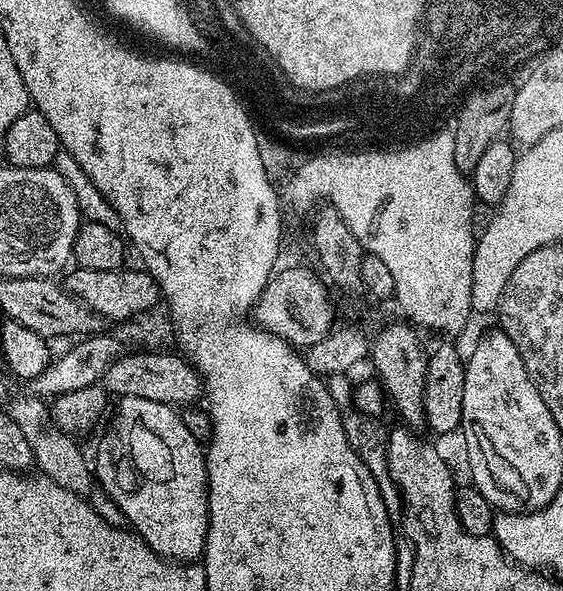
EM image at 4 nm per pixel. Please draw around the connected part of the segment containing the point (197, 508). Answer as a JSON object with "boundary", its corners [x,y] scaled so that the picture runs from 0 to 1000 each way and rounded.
{"boundary":[[[234,668],[217,670],[210,682],[211,690],[206,692],[204,704],[199,706],[197,717],[190,723],[190,731],[176,743],[176,758],[169,763],[169,777],[165,770],[167,809],[172,812],[174,822],[176,817],[183,822],[185,834],[204,849],[206,861],[234,885],[231,890],[236,893],[238,904],[258,914],[288,946],[309,949],[320,956],[337,954],[359,941],[361,926],[368,920],[368,780],[362,758],[343,739],[343,733],[336,733],[336,726],[329,726],[323,701],[306,684],[286,679],[258,679],[258,672],[236,672]]]}

